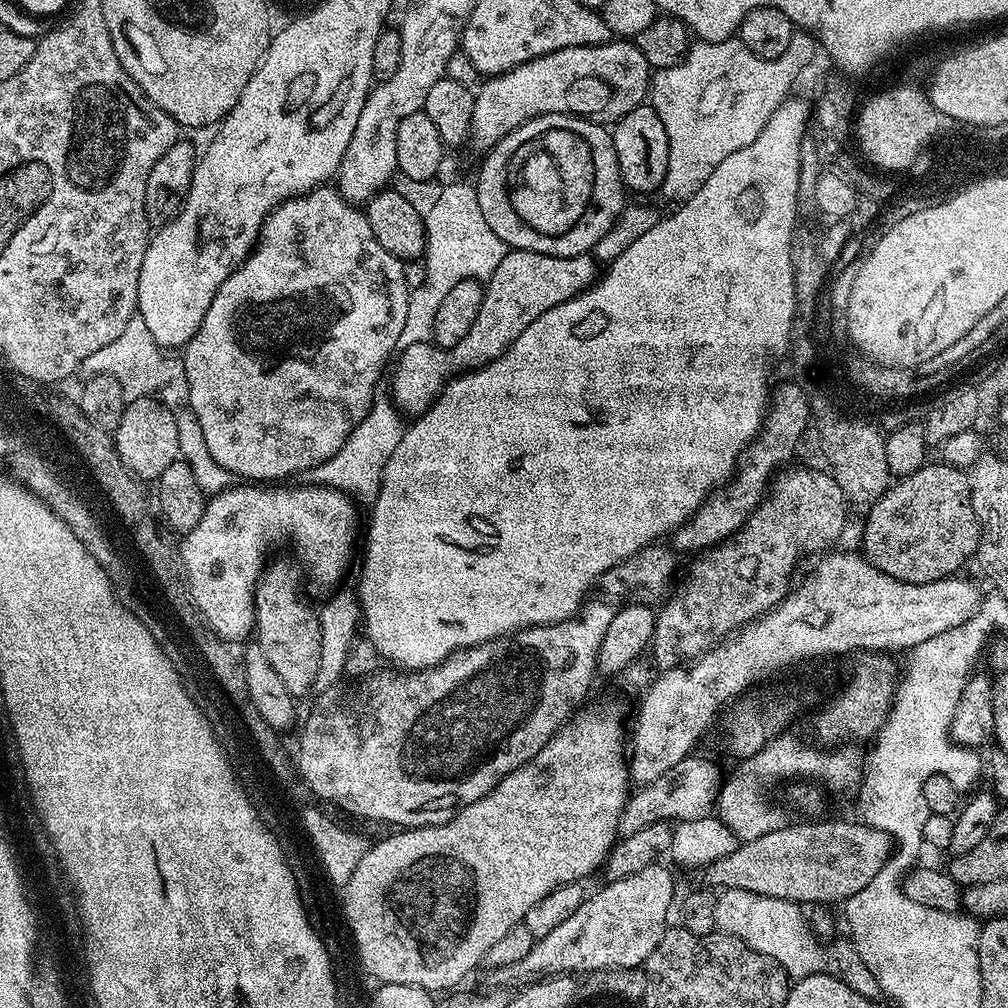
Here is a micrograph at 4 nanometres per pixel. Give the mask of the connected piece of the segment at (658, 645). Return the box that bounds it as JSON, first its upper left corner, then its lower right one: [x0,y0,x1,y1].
[650,471,850,669]

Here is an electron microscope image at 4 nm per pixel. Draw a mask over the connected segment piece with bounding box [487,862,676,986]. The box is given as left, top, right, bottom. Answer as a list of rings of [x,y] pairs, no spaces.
[[[664,862],[646,866],[630,878],[607,881],[596,893],[585,895],[582,906],[550,934],[539,937],[526,954],[510,966],[491,969],[487,974],[489,985],[524,986],[530,978],[551,978],[561,974],[587,974],[619,968],[644,966],[664,932],[670,927],[668,911],[676,896],[676,880]]]

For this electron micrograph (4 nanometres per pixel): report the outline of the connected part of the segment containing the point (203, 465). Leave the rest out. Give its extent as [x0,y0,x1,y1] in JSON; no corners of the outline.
[83,315,234,494]

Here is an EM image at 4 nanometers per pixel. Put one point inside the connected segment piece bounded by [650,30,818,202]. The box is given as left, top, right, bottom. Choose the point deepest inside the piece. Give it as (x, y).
(717, 99)

